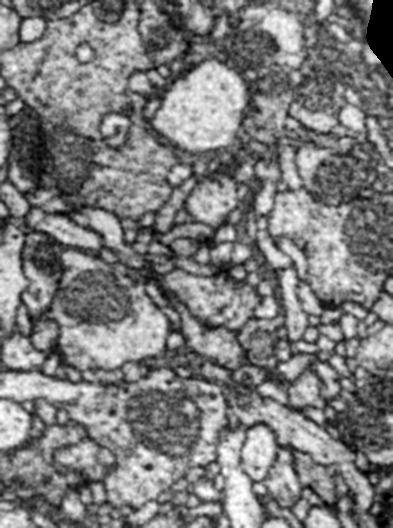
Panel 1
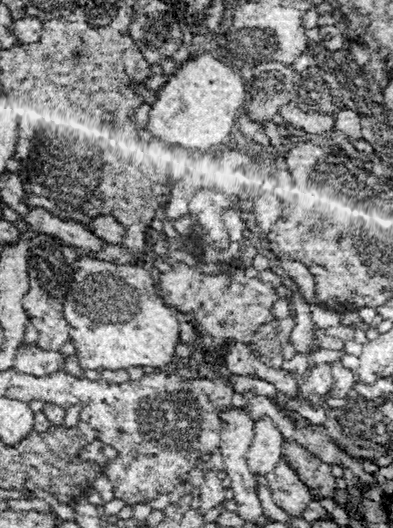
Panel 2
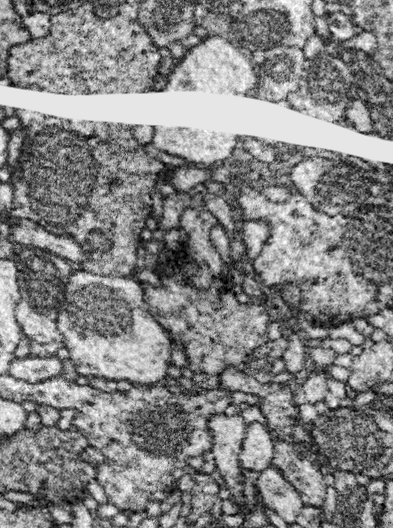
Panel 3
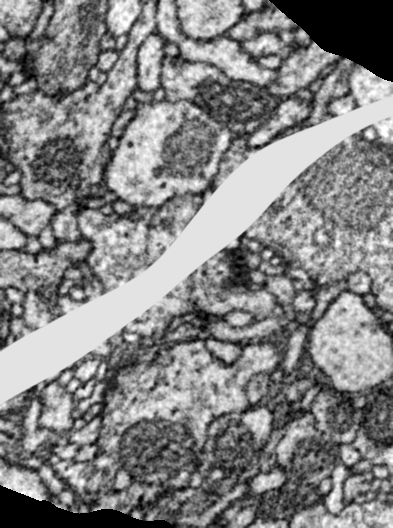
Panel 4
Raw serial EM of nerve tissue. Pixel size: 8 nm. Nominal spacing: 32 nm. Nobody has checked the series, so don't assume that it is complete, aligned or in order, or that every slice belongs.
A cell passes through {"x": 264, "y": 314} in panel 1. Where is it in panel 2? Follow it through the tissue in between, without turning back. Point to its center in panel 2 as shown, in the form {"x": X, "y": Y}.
{"x": 283, "y": 310}

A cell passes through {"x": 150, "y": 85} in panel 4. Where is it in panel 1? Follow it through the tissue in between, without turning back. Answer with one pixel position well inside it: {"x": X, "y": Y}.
{"x": 20, "y": 355}

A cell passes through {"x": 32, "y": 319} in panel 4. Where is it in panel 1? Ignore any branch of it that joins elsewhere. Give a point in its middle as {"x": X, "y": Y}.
{"x": 305, "y": 392}

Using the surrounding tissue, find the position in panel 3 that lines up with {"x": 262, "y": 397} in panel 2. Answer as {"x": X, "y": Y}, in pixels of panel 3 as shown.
{"x": 253, "y": 408}

